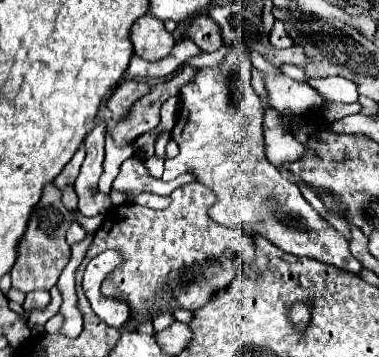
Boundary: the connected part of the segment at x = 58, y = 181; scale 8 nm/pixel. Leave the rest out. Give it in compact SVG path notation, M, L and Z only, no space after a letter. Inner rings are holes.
M81 147L81 149L71 157L71 161L63 167L63 171L59 173L59 177L55 177L55 185L57 185L59 189L65 189L67 183L75 183L83 159L85 159L85 149Z

